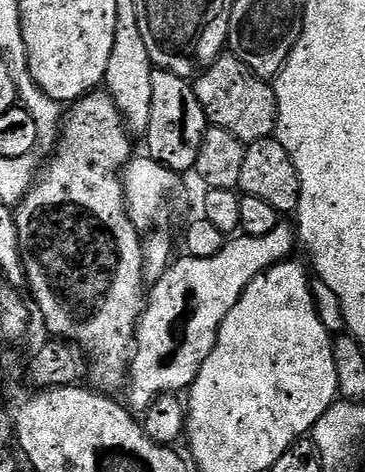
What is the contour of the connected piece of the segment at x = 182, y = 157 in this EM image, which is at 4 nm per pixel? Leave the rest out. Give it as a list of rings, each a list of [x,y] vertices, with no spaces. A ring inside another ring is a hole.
[[[156,68],[153,72],[153,109],[149,112],[149,128],[145,135],[146,153],[165,168],[176,172],[194,171],[197,151],[208,128],[207,117],[197,100],[194,85],[188,79],[168,70]]]

